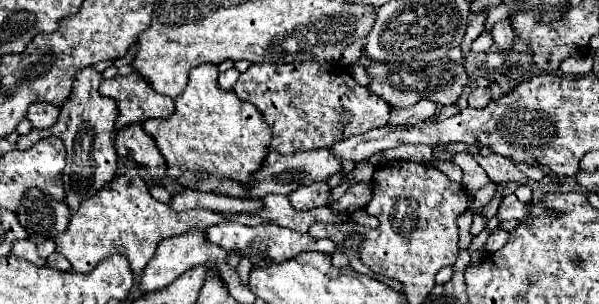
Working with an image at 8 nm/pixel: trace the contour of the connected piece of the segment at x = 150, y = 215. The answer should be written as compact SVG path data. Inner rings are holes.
M127 171L116 175L110 184L102 186L100 192L94 196L88 196L82 200L82 206L78 212L70 216L70 224L66 232L58 234L54 238L56 252L68 258L74 272L88 274L98 262L108 258L110 254L122 254L128 258L130 268L140 274L148 260L154 256L154 250L162 238L178 236L188 232L190 228L204 228L210 224L220 222L238 222L246 226L258 226L258 224L270 224L272 220L252 214L232 214L226 216L222 212L208 212L208 210L186 210L186 212L174 212L170 204L158 202L152 198L148 184L138 172Z

